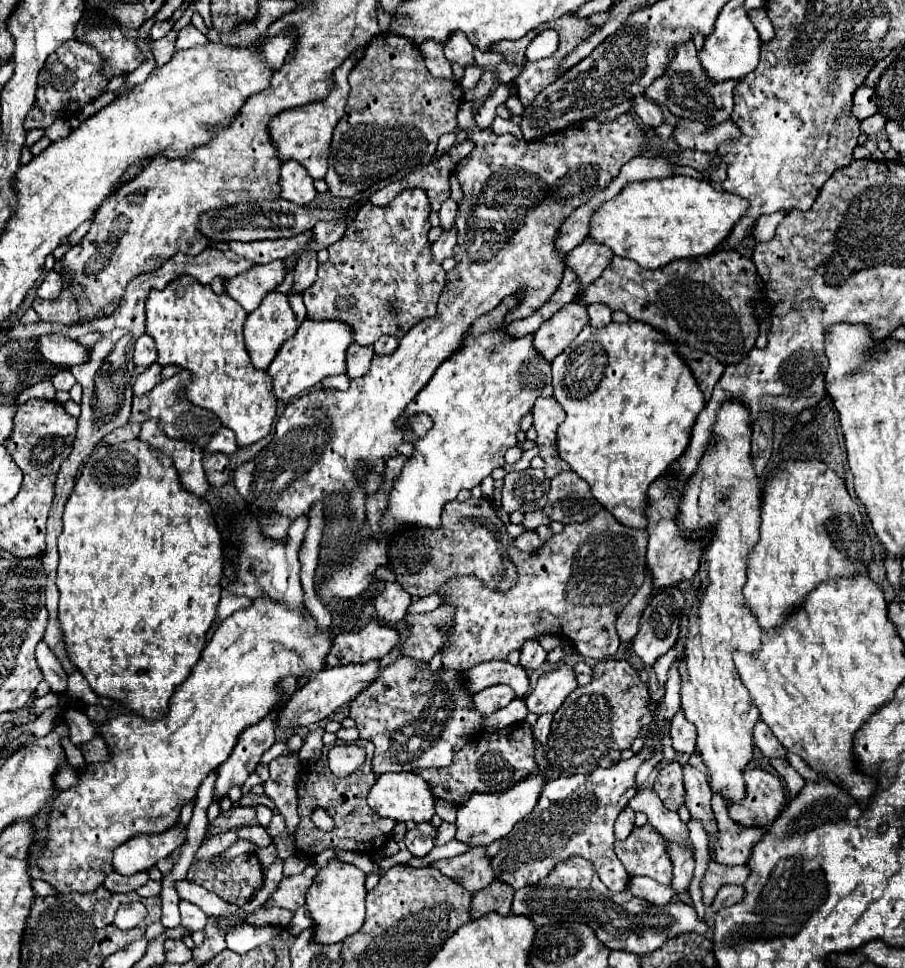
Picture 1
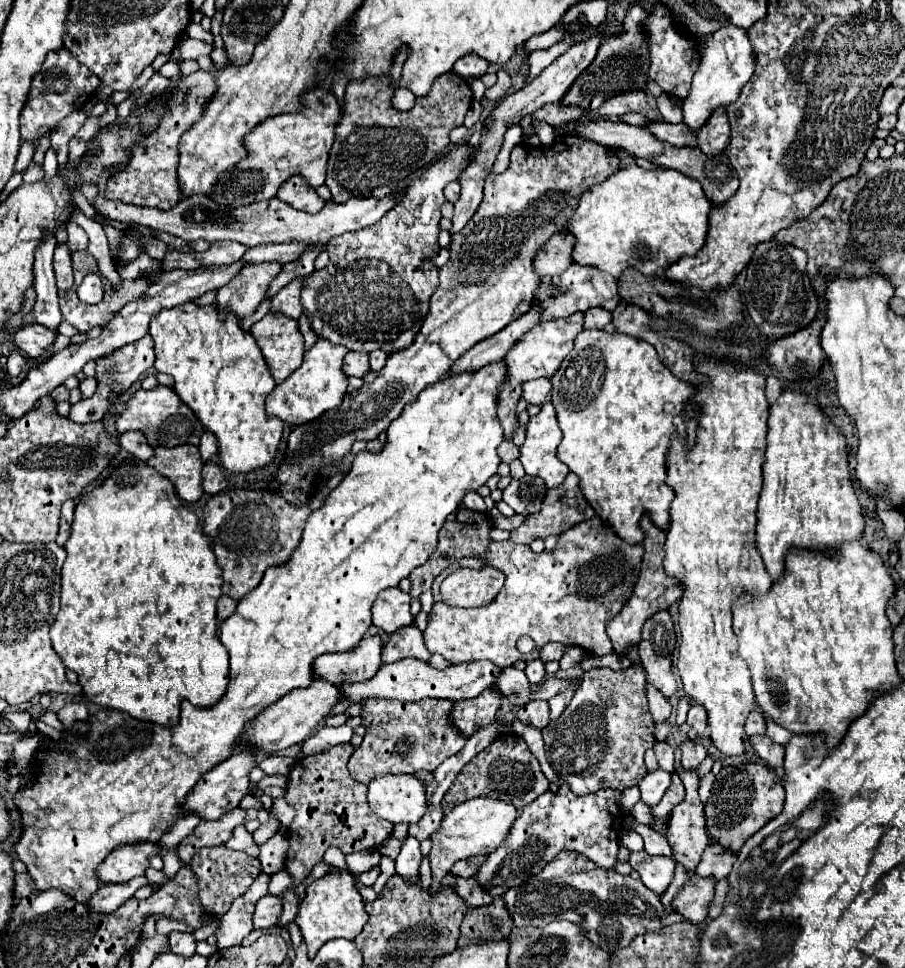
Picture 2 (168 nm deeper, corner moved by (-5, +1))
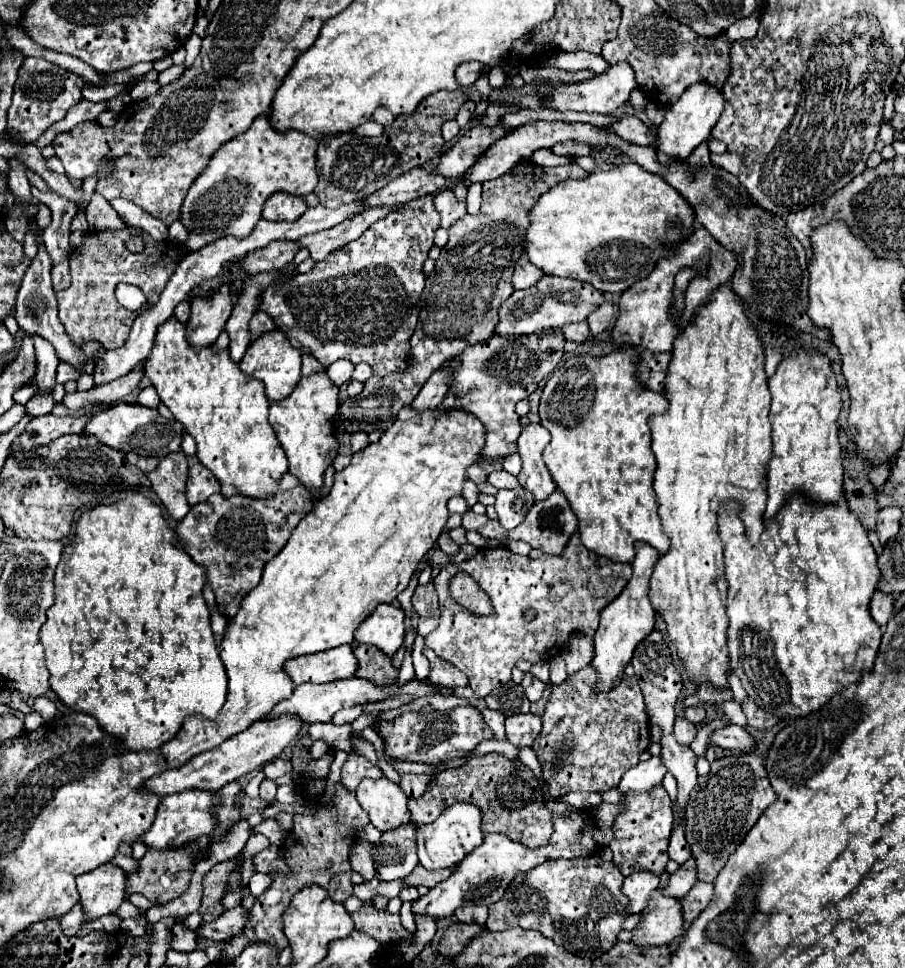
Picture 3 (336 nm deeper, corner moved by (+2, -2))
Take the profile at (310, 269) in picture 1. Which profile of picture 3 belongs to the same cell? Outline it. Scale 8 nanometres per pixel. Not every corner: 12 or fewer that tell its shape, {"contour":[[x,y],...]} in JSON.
{"contour":[[257,311],[249,323],[251,339],[273,331],[275,323],[265,311]]}

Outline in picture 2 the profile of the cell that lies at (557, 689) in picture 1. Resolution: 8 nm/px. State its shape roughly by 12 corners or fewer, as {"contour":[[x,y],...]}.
{"contour":[[532,700],[516,718],[538,730],[548,726],[548,702]]}

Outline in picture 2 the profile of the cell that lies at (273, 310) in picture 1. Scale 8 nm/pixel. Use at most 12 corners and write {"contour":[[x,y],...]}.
{"contour":[[266,314],[250,328],[278,384],[302,364],[296,320]]}

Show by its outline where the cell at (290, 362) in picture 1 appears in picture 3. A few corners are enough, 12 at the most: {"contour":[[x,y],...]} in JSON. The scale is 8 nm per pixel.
{"contour":[[319,371],[269,405],[305,487],[337,455],[339,387]]}

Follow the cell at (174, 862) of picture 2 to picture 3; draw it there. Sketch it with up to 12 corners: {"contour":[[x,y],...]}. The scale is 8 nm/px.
{"contour":[[128,900],[123,901],[116,914],[121,919],[143,915]]}

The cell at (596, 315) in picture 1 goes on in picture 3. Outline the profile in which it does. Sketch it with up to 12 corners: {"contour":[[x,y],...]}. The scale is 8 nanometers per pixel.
{"contour":[[587,321],[563,327],[571,341],[587,341],[591,337]]}

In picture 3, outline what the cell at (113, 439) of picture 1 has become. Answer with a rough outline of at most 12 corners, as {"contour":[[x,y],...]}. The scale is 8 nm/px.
{"contour":[[127,453],[127,459],[141,471],[153,471],[157,467],[155,457],[139,457]]}

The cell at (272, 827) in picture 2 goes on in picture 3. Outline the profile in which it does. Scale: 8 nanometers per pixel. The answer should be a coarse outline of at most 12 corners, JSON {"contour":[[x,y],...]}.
{"contour":[[265,779],[261,783],[259,797],[275,803],[275,785]]}

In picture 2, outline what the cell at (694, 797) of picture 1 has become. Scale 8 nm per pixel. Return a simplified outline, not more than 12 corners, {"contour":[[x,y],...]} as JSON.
{"contour":[[698,740],[680,744],[684,768],[698,768],[708,750]]}

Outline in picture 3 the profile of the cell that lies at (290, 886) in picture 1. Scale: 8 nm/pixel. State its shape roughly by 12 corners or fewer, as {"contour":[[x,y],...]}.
{"contour":[[249,909],[225,911],[203,923],[197,935],[227,941],[243,933]]}

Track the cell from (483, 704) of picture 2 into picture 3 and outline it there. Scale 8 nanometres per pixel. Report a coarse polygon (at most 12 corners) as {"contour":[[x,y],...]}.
{"contour":[[477,707],[377,725],[385,753],[441,763],[491,739]]}

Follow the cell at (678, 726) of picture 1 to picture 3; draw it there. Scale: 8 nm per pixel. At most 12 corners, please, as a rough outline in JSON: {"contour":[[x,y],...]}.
{"contour":[[703,705],[687,707],[683,717],[693,725],[705,719]]}

